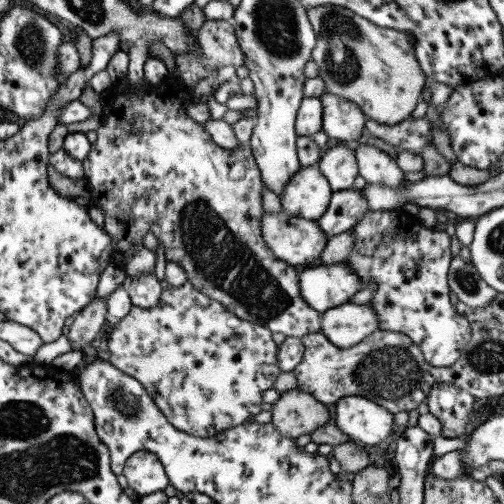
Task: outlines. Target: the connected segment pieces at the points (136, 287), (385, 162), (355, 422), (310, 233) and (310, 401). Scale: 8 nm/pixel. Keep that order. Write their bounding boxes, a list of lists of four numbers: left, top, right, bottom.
[[127,272,163,310],[353,142,408,187],[335,396,395,451],[260,211,328,269],[271,388,330,439]]

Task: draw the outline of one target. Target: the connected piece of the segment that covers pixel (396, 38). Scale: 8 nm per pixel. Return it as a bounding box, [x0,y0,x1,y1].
[307,4,427,125]

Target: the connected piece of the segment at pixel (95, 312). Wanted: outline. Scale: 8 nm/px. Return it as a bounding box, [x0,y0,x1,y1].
[67,298,106,353]

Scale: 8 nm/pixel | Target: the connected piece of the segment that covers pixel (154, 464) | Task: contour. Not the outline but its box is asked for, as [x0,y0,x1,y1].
[122,450,170,497]

